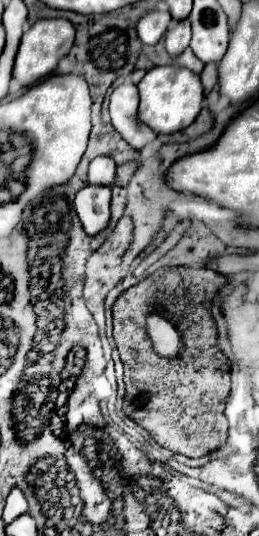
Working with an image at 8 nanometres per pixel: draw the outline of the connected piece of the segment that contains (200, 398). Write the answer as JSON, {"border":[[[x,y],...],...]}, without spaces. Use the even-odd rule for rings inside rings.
{"border":[[[170,267],[160,269],[152,275],[148,275],[138,285],[126,289],[120,293],[112,307],[114,317],[114,341],[120,351],[122,363],[124,363],[124,383],[126,383],[126,395],[124,395],[124,413],[142,425],[152,439],[174,451],[182,453],[186,457],[204,457],[210,451],[216,451],[220,445],[224,445],[228,439],[228,419],[224,415],[224,407],[230,395],[230,359],[218,349],[218,329],[216,321],[210,313],[212,299],[216,293],[228,283],[228,279],[212,269],[206,267]],[[156,307],[156,311],[170,313],[170,319],[178,323],[180,329],[184,329],[186,339],[186,351],[178,359],[162,359],[152,351],[152,343],[146,335],[146,315]]]}

